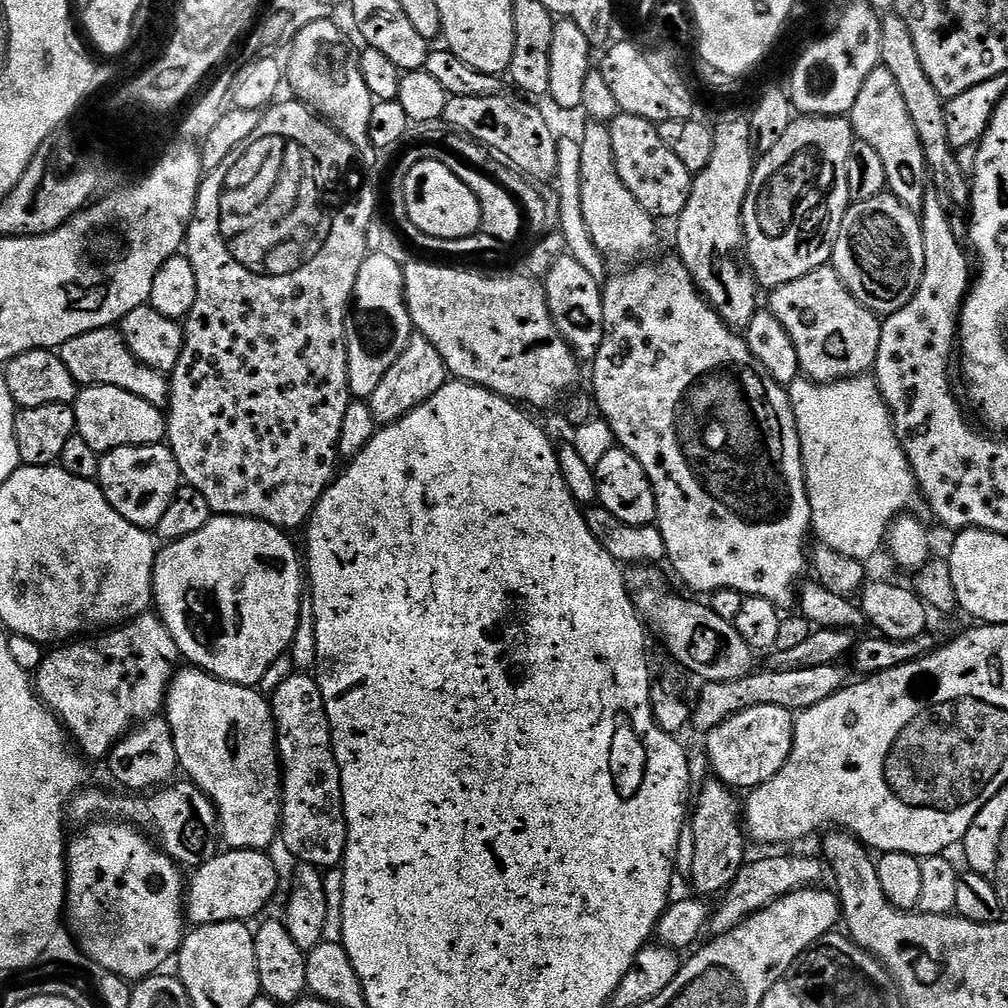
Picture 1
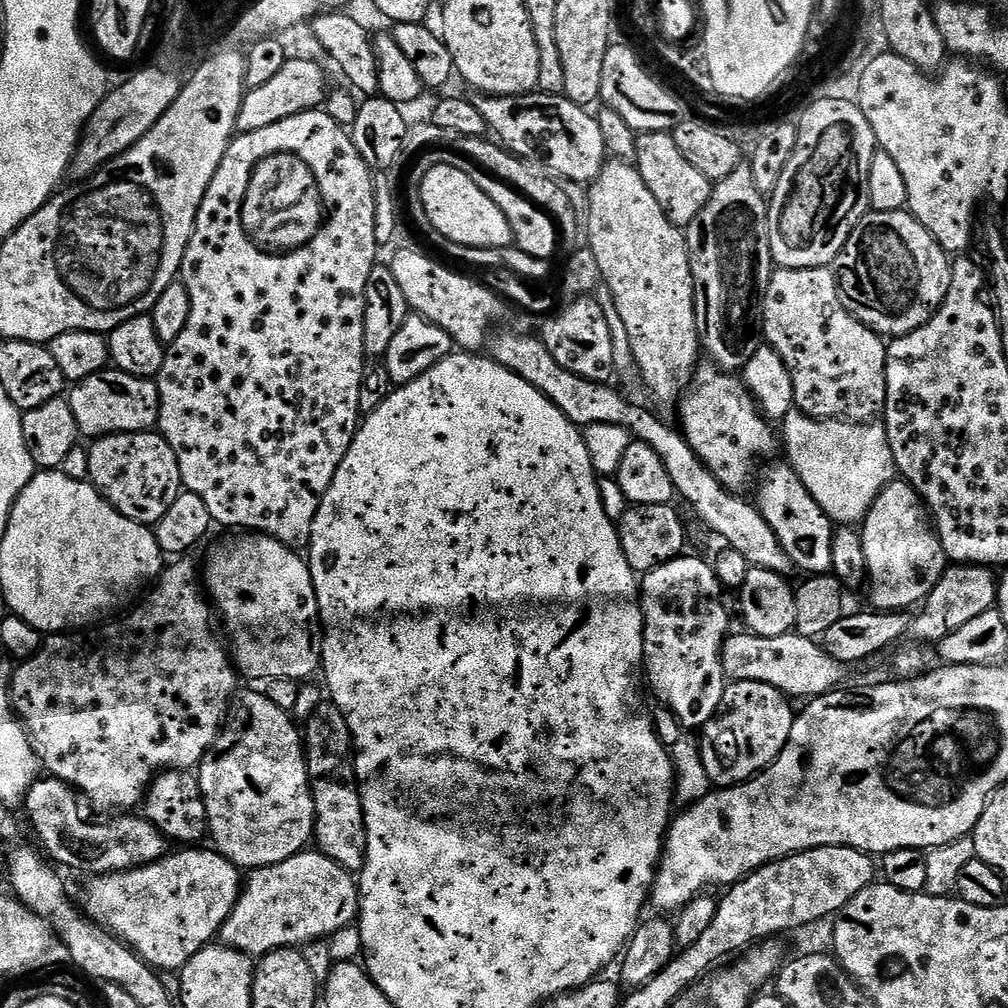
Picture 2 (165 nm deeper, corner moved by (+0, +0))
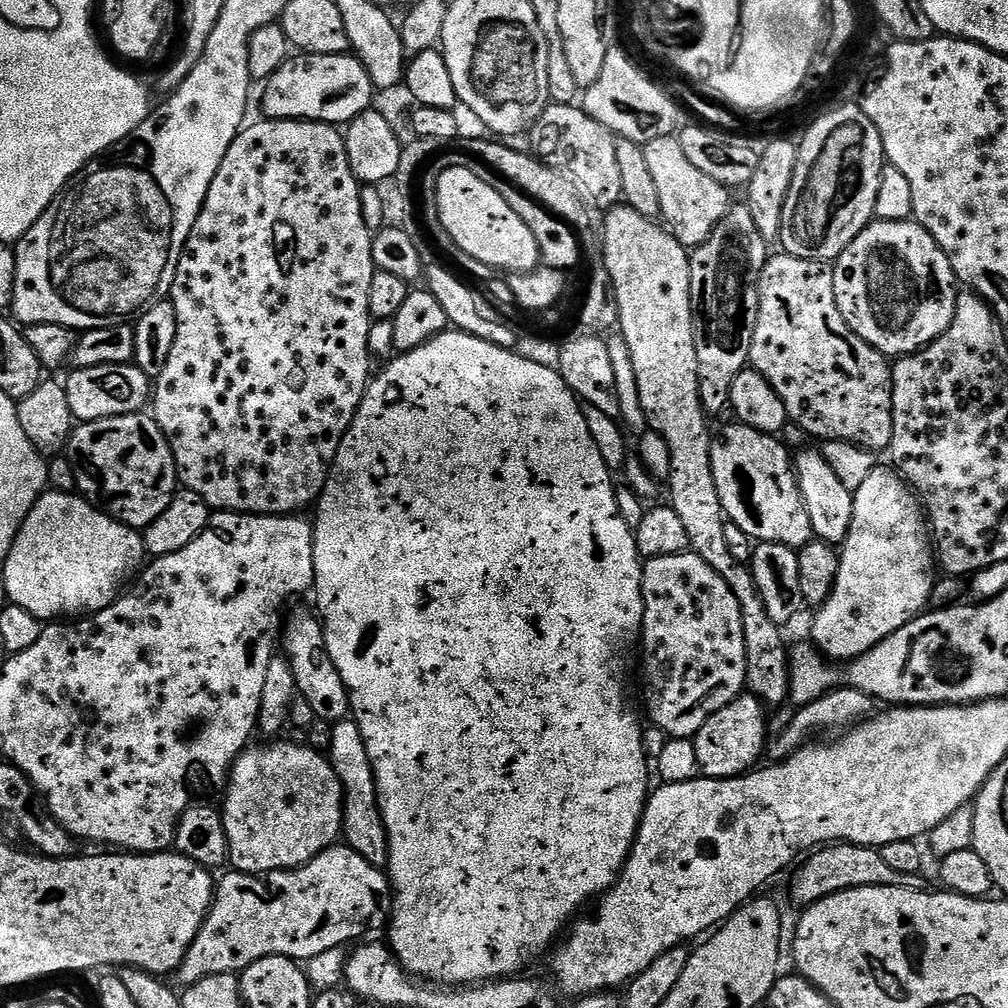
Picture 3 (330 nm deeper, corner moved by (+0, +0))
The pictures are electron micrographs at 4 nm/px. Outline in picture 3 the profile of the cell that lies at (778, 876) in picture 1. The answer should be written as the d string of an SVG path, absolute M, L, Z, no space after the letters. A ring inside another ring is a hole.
M837 842L821 847L813 851L795 872L796 877L792 880L792 900L800 904L799 906L816 904L830 894L838 894L851 888L912 888L916 892L925 891L926 888L923 875L898 874L898 870L892 869L886 858L882 858L879 850L861 844Z

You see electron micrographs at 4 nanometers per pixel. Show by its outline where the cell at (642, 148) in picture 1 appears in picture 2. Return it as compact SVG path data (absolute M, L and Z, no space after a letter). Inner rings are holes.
M642 132L636 138L636 158L634 161L638 174L642 174L642 182L650 186L650 194L658 198L658 206L670 218L677 228L684 230L698 214L702 214L702 206L710 198L714 187L713 181L702 174L702 170L690 166L686 158L682 158L682 150L674 142L671 132Z

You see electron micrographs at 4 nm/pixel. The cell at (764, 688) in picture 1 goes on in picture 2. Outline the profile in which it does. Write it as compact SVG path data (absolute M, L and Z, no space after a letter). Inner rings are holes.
M949 565L934 590L922 602L920 614L911 622L909 637L920 642L937 644L969 620L995 607L998 580L989 567L981 565Z

